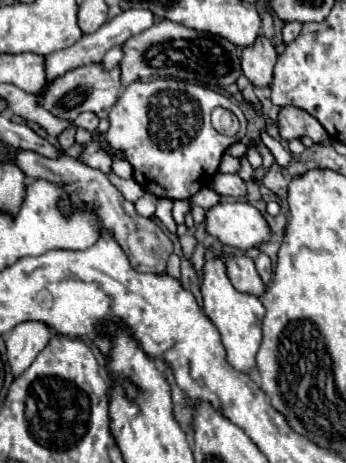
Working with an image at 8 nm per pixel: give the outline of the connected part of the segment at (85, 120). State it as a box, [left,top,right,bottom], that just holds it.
[74,112,98,130]

